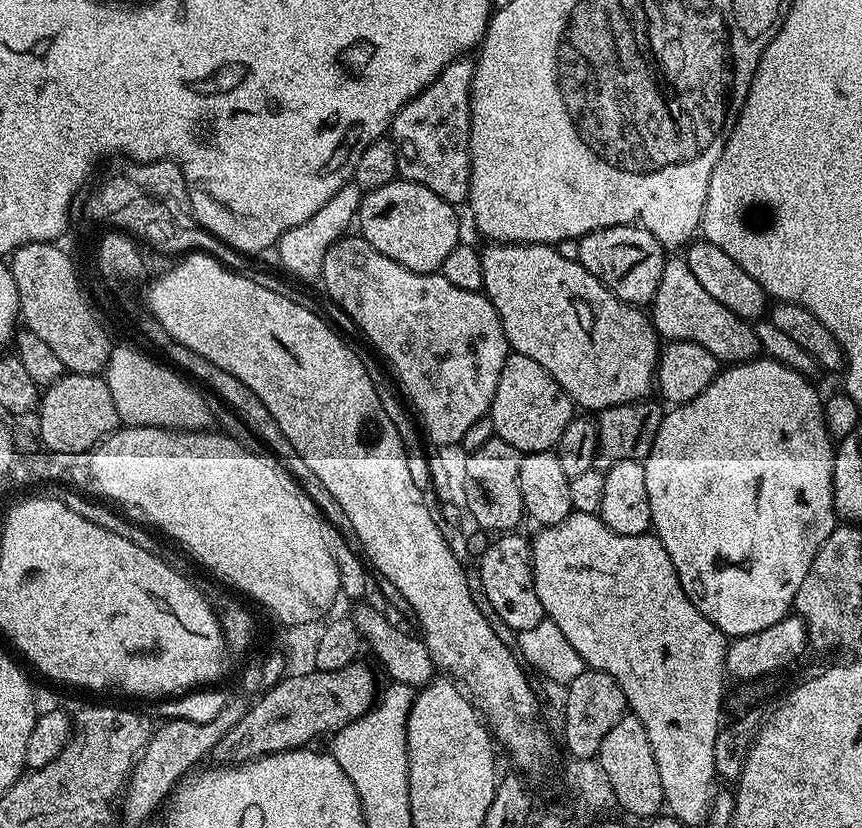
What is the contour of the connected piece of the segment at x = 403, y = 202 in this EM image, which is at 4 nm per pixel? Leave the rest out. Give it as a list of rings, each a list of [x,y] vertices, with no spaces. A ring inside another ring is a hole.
[[[397,178],[378,190],[363,193],[358,232],[374,250],[386,254],[386,258],[394,258],[394,262],[412,272],[439,272],[442,262],[446,262],[446,254],[462,240],[456,212],[457,209],[438,198],[434,190]]]

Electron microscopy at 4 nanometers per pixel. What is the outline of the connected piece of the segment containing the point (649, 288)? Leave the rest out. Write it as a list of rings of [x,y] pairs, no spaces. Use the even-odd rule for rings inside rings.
[[[619,224],[587,232],[579,237],[579,242],[578,260],[587,272],[594,274],[618,299],[637,306],[651,305],[658,282],[662,282],[666,249],[650,230],[635,224]]]

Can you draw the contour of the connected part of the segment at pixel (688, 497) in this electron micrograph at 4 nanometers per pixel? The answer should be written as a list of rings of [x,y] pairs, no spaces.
[[[757,358],[725,367],[714,382],[698,394],[698,398],[677,404],[668,410],[672,412],[663,413],[658,438],[654,438],[650,454],[642,461],[646,470],[646,495],[650,498],[651,531],[662,542],[666,554],[670,554],[670,562],[674,562],[674,570],[678,574],[678,582],[682,582],[682,590],[686,590],[686,598],[690,598],[696,609],[729,638],[754,634],[754,630],[766,630],[766,626],[774,626],[774,622],[789,615],[796,603],[798,586],[802,586],[814,562],[814,554],[818,554],[822,542],[826,542],[826,538],[830,538],[832,531],[838,527],[832,485],[836,449],[826,426],[824,400],[810,381],[807,375],[771,358]]]

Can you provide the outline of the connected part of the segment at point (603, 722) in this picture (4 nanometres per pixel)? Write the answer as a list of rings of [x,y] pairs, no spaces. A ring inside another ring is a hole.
[[[586,670],[578,674],[566,685],[568,697],[562,706],[564,712],[564,744],[568,747],[568,756],[578,759],[590,759],[599,753],[602,738],[610,734],[614,722],[626,714],[628,703],[614,678],[605,672]]]

